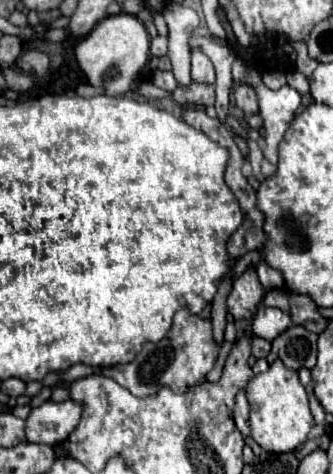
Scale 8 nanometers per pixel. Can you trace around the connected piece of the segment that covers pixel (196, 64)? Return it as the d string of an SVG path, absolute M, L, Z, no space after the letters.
M200 50L192 52L192 70L190 70L192 82L198 84L214 84L214 66L206 54Z

